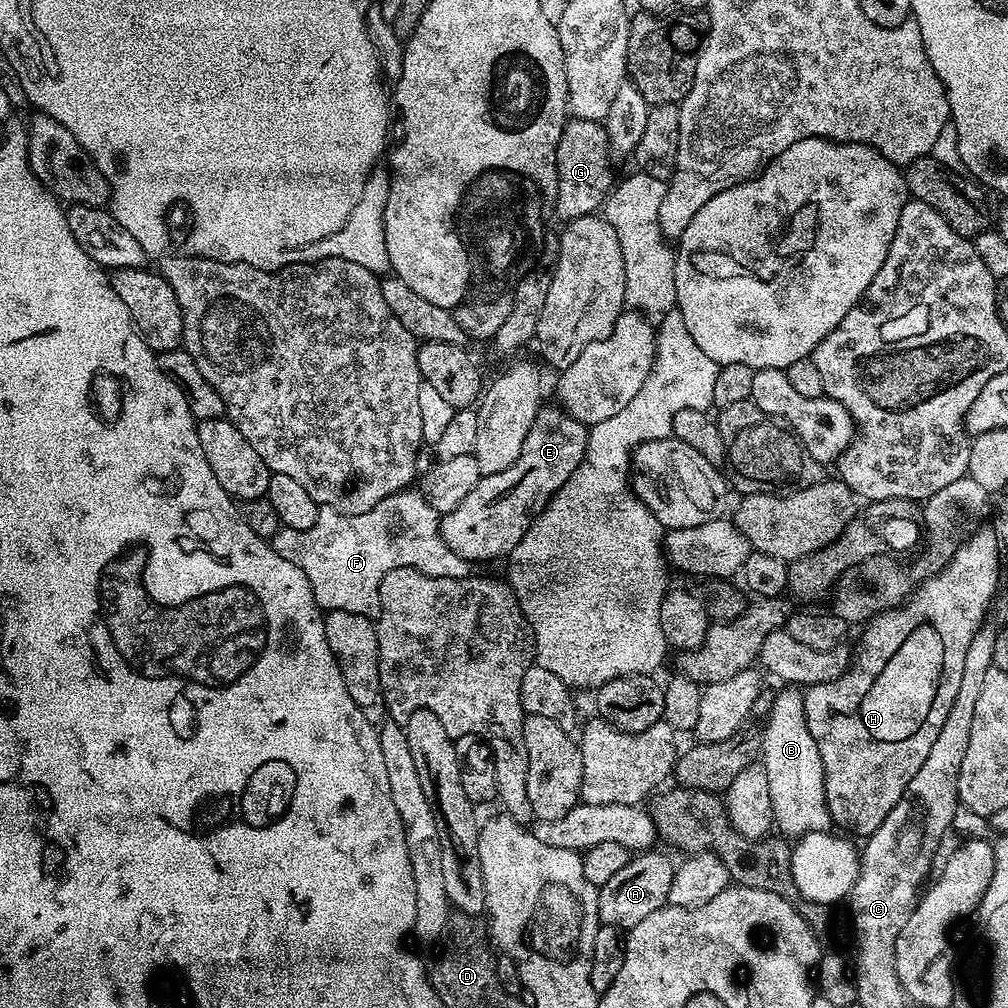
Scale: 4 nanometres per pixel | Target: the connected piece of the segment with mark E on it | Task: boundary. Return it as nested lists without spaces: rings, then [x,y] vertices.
[[[559,406],[541,407],[516,461],[498,474],[481,475],[478,486],[462,498],[460,505],[441,515],[440,533],[446,546],[469,562],[507,557],[522,542],[538,510],[545,508],[570,474],[578,470],[586,454],[588,430],[589,425],[578,422]]]

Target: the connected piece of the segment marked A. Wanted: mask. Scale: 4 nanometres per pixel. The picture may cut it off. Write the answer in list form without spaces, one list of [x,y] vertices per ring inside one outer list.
[[[648,850],[643,854],[633,855],[622,870],[618,870],[605,884],[599,885],[598,914],[601,925],[609,924],[615,928],[627,930],[638,926],[642,918],[654,914],[654,910],[663,908],[669,903],[668,895],[674,864],[662,853],[656,851]]]

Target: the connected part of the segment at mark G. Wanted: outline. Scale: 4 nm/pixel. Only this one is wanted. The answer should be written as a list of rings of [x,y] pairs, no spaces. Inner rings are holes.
[[[575,118],[565,123],[556,151],[558,190],[554,212],[555,215],[561,216],[561,221],[577,220],[599,213],[603,209],[608,193],[614,187],[612,163],[614,157],[608,148],[608,135],[603,123]]]

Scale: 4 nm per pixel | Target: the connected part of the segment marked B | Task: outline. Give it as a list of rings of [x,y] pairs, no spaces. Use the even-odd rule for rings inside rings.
[[[796,686],[781,689],[772,700],[772,709],[764,724],[764,737],[759,737],[758,748],[762,753],[775,827],[780,827],[785,837],[799,838],[808,832],[823,832],[829,827],[828,799],[824,789],[822,754],[818,754],[814,734],[810,734],[806,726],[804,692]]]

